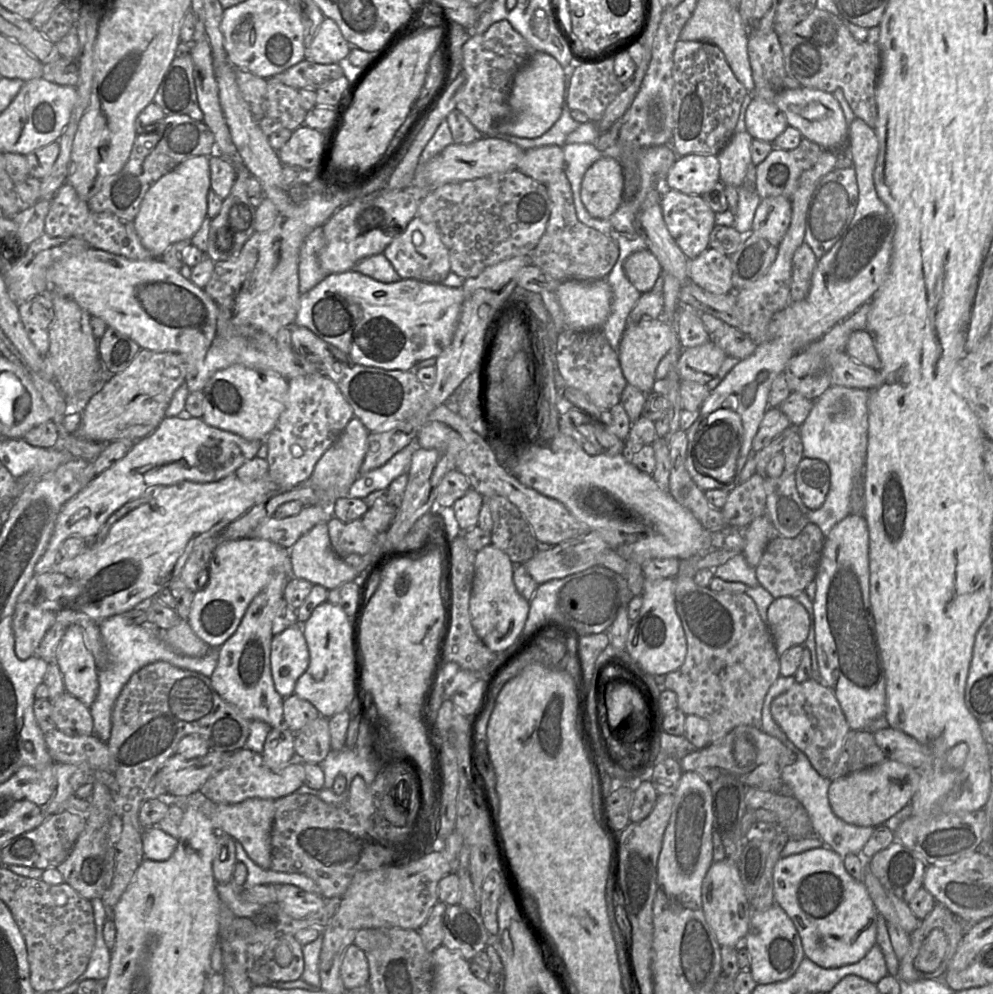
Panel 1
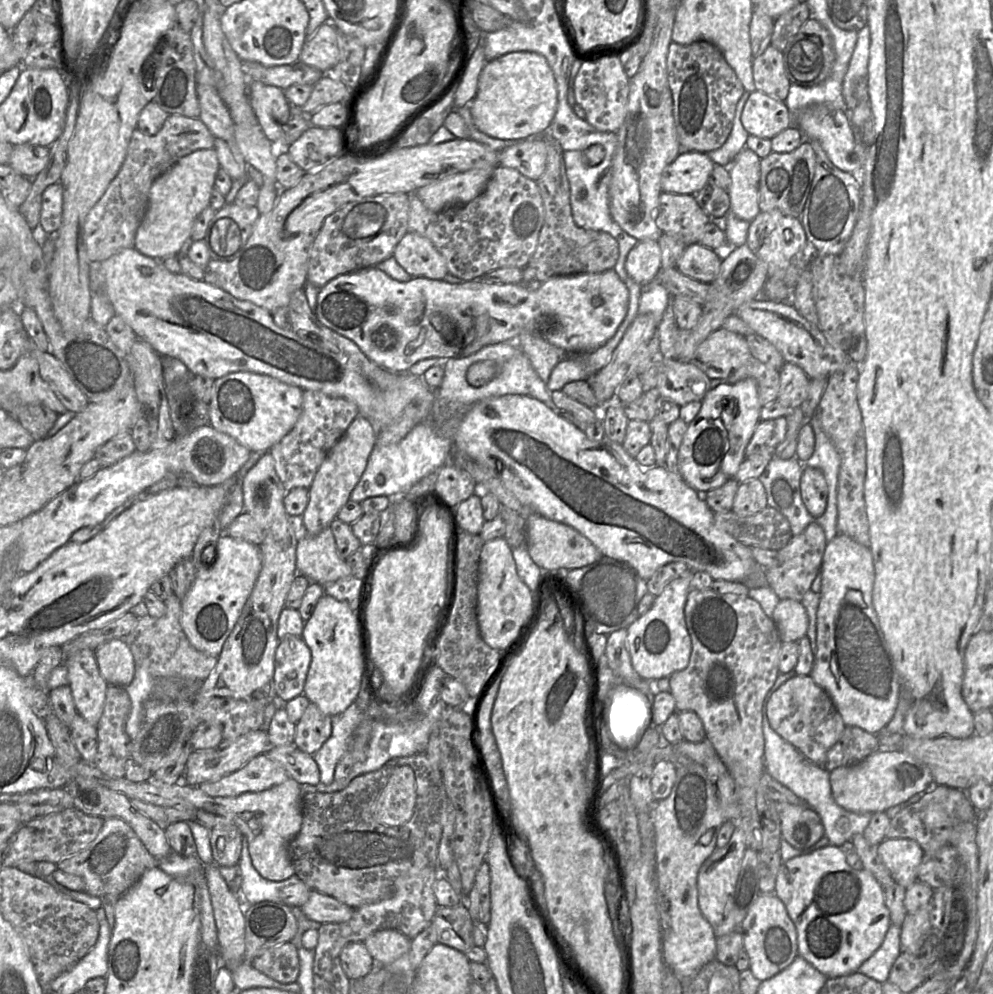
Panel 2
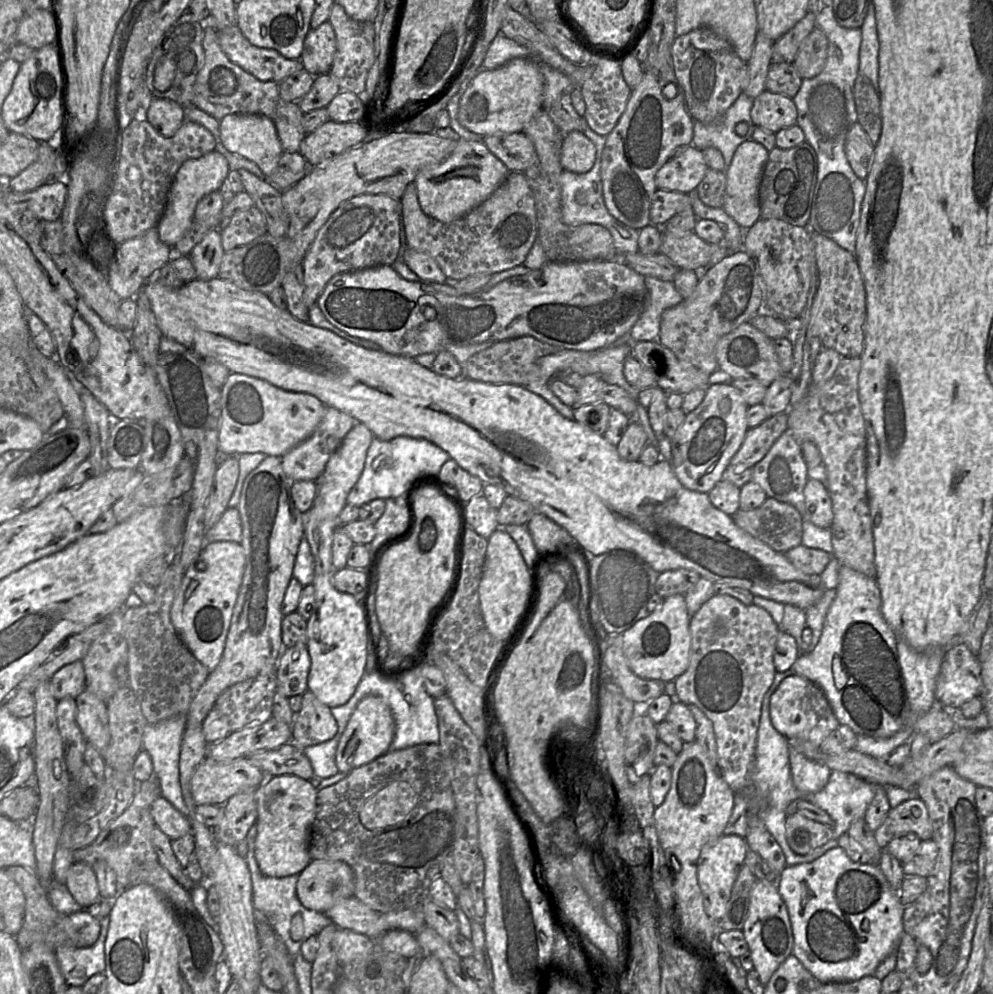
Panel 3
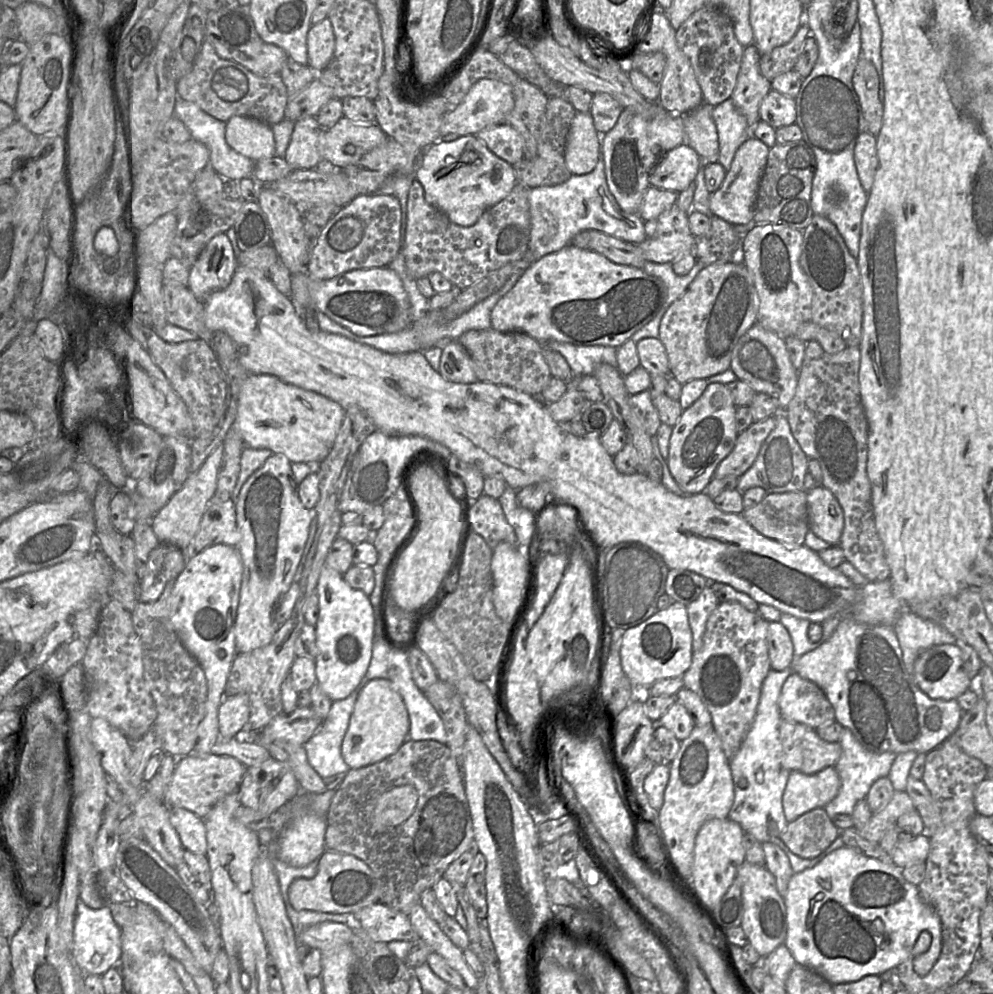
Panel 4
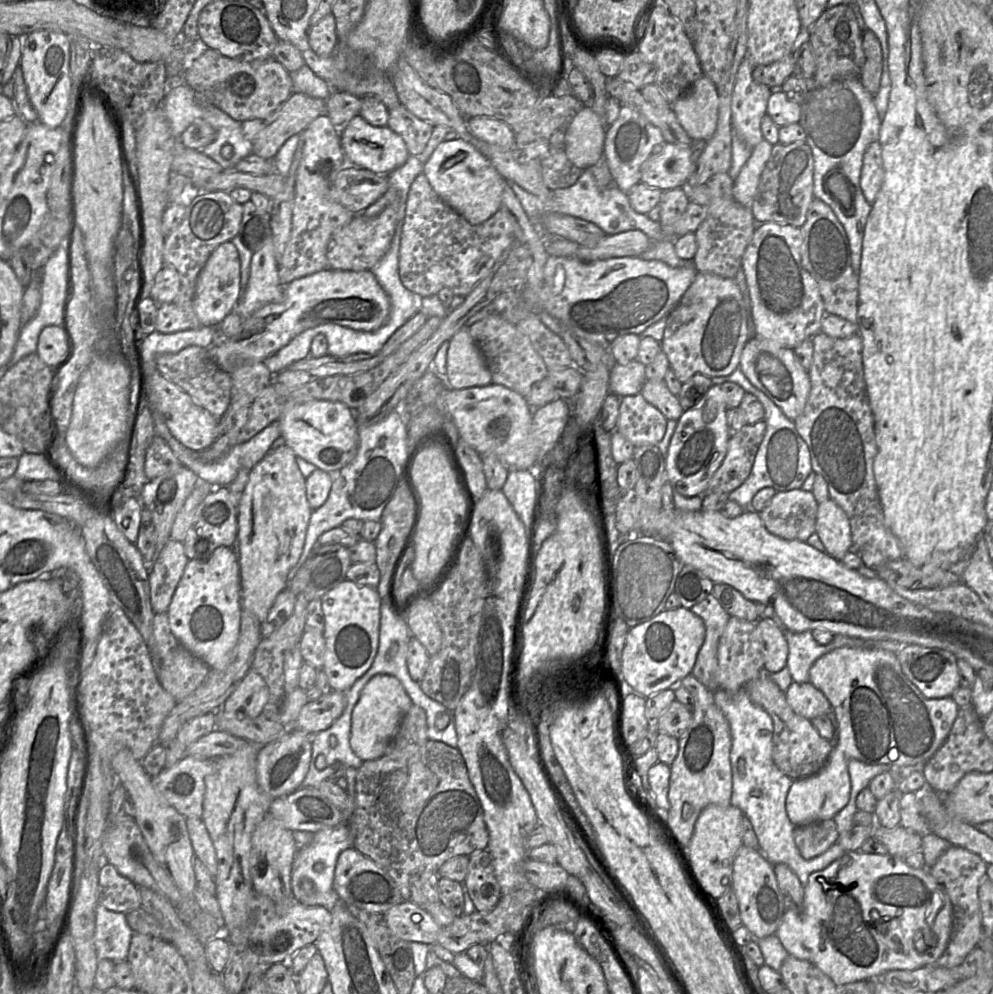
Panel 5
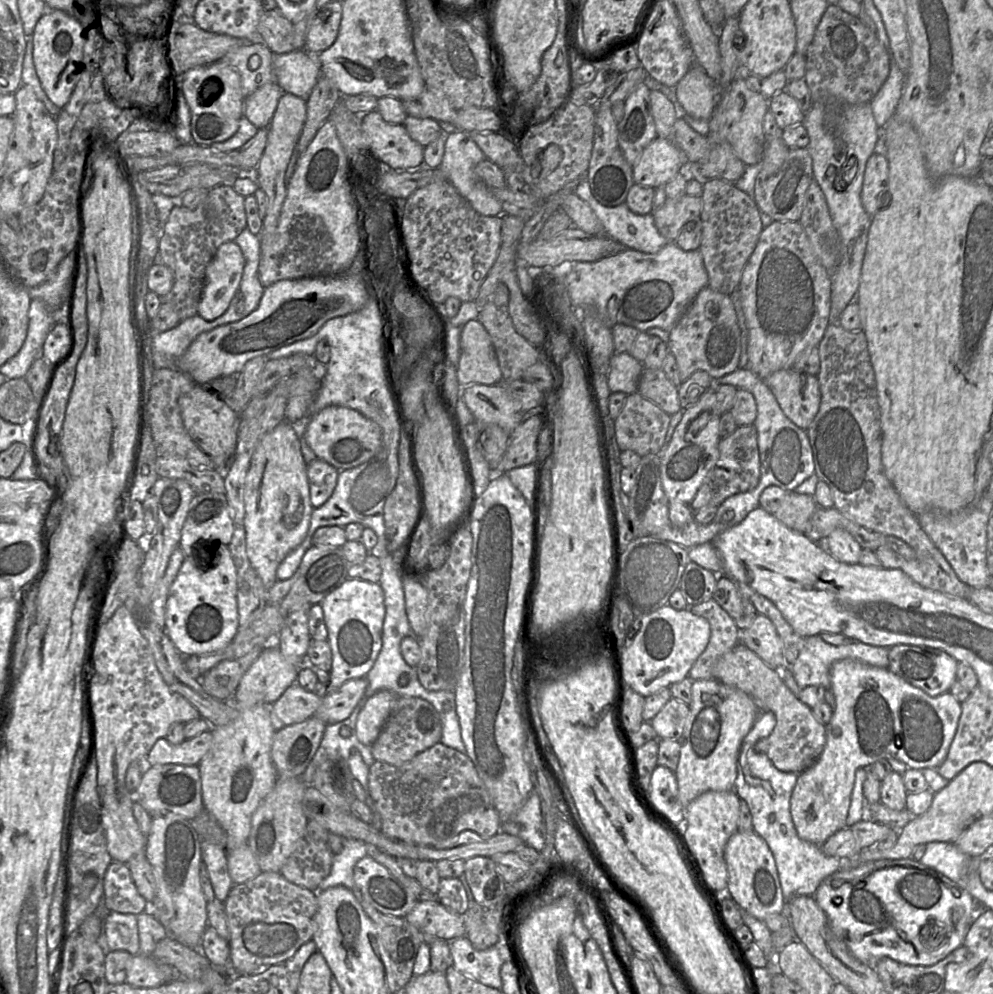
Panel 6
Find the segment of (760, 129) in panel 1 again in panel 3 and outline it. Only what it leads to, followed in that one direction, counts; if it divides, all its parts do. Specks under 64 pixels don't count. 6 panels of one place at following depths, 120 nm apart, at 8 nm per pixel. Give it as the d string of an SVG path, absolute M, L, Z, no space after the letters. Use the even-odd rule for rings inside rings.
M768 90L754 98L750 115L755 126L774 134L797 122L797 108L793 99Z

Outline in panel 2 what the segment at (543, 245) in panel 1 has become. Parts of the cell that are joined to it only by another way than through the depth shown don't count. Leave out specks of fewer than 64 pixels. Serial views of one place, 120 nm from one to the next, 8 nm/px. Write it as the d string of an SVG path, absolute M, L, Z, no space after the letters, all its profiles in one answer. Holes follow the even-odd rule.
M551 138L544 139L547 144L546 168L536 181L540 189L544 223L540 230L535 252L528 262L535 271L535 279L541 283L556 276L568 276L583 273L602 273L613 269L619 258L617 240L607 232L584 229L575 224L571 202L570 185L560 143Z

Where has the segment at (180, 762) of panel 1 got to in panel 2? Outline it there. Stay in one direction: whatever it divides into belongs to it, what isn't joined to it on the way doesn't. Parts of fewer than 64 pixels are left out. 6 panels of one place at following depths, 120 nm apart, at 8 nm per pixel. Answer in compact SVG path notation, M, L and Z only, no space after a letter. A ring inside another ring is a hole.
M255 730L240 736L233 741L222 741L218 746L210 749L194 750L188 757L181 781L187 785L198 787L205 782L214 782L237 771L252 758L268 753L271 749L268 732Z

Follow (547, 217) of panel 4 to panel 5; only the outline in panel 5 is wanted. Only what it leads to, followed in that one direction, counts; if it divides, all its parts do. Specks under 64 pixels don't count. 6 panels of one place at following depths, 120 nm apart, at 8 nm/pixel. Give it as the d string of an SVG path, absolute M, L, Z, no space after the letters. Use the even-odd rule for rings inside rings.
M585 169L573 186L552 190L551 196L547 199L541 199L531 194L515 182L510 184L530 222L538 233L546 236L548 241L551 236L543 227L541 218L547 213L557 212L591 222L598 226L606 235L616 235L633 230L643 232L652 241L652 245L639 256L643 260L667 260L669 263L676 265L677 267L689 265L689 263L692 262L689 260L683 260L677 256L674 249L675 237L666 237L659 221L653 221L646 214L643 215L634 211L630 205L628 193L622 192L617 187L600 189L590 170Z

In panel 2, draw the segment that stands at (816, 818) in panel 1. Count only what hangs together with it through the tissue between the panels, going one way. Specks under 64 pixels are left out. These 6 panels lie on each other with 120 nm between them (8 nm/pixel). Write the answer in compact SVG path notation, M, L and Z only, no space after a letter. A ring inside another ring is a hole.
M794 670L788 673L779 673L774 685L766 694L762 705L762 730L764 735L764 768L775 780L790 789L796 796L803 799L807 806L813 809L821 818L825 835L813 846L807 849L796 849L785 839L780 840L780 856L782 863L791 858L807 855L822 847L833 845L840 847L845 842L851 841L854 835L864 833L872 813L856 813L840 807L833 799L830 784L830 772L823 766L818 766L807 760L792 744L779 736L770 726L767 706L771 695L786 681L794 677Z

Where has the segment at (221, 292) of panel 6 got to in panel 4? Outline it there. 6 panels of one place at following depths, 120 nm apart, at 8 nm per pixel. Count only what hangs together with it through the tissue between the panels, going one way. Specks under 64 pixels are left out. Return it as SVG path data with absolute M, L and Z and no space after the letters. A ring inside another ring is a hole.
M225 233L214 236L190 269L188 288L204 301L213 292L225 289L232 280L238 263Z

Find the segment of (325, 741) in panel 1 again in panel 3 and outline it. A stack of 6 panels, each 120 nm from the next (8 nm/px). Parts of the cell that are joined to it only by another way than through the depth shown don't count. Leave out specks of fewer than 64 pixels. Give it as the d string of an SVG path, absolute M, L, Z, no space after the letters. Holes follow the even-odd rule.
M310 690L303 694L303 706L292 724L292 741L304 749L332 739L338 724L331 708L323 704Z

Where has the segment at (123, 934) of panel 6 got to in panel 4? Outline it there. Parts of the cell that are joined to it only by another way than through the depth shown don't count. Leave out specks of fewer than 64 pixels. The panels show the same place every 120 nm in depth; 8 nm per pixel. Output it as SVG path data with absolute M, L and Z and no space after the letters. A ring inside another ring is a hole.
M80 899L77 902L74 923L74 942L71 959L74 965L85 975L103 975L107 970L121 966L122 931L115 922L109 906L92 909Z

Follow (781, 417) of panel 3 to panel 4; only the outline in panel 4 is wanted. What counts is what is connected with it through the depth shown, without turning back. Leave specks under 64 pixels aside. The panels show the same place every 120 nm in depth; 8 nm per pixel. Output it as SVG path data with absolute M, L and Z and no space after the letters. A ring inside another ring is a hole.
M770 416L754 422L738 434L733 449L716 468L714 478L742 476L755 462L763 442L775 425L775 416Z

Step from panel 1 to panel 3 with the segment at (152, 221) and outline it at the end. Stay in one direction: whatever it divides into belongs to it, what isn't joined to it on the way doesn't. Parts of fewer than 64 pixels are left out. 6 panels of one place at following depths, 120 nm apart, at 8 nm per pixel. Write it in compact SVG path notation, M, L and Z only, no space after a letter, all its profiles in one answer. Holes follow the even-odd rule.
M212 151L197 159L185 161L176 173L171 184L164 214L157 224L160 240L171 248L180 241L190 229L198 202L206 195L219 191L230 172L224 155Z

